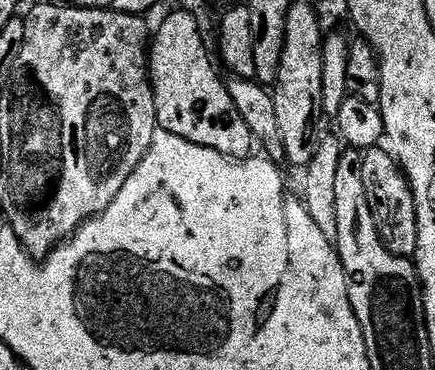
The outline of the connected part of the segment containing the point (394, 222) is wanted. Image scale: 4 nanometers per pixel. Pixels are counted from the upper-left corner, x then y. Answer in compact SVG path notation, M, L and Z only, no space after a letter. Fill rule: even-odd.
M385 146L371 147L362 156L362 175L366 178L366 192L368 193L365 206L372 209L372 219L376 220L376 229L381 234L384 246L390 251L410 251L417 256L418 214L414 203L414 190L410 188L410 181L399 167L397 159L386 150Z

